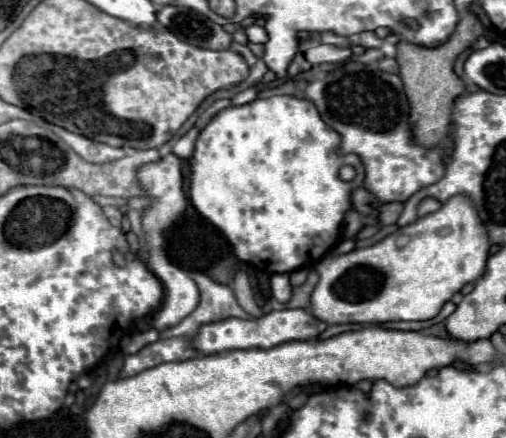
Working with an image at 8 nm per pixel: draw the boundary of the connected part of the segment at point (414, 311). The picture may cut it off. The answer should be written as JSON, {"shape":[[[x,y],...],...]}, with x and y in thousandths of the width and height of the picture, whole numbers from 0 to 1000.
{"shape":[[[897,445],[889,450],[866,482],[842,491],[842,495],[830,495],[822,509],[814,514],[802,514],[802,518],[791,518],[783,532],[767,537],[763,546],[747,550],[743,559],[731,559],[731,564],[719,564],[719,568],[700,568],[684,582],[668,582],[668,587],[640,587],[628,605],[625,605],[625,619],[632,628],[632,642],[617,669],[617,715],[628,719],[628,728],[636,728],[640,737],[648,742],[664,742],[664,737],[711,737],[711,742],[747,742],[747,737],[771,737],[771,733],[842,733],[842,728],[858,728],[874,696],[885,692],[893,683],[897,669],[905,669],[921,646],[933,646],[941,642],[945,632],[953,632],[960,623],[960,596],[968,587],[968,541],[964,541],[964,523],[957,518],[949,491],[945,491],[945,477],[937,468],[937,459],[925,450],[925,445]]]}

